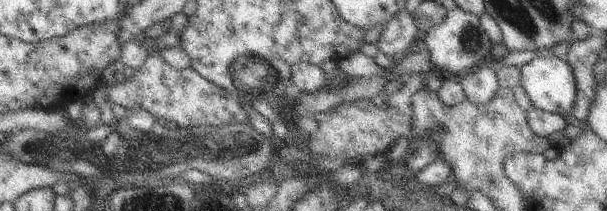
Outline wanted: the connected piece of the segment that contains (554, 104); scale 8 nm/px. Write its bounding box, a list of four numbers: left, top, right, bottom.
[521,53,575,117]

